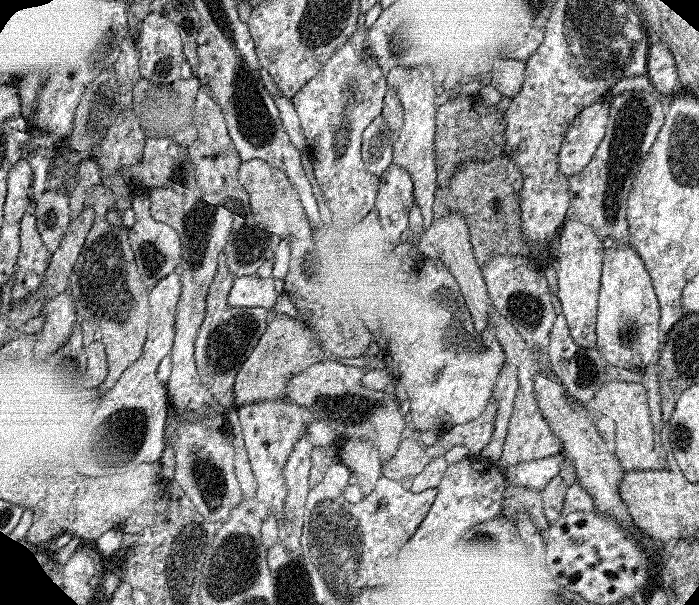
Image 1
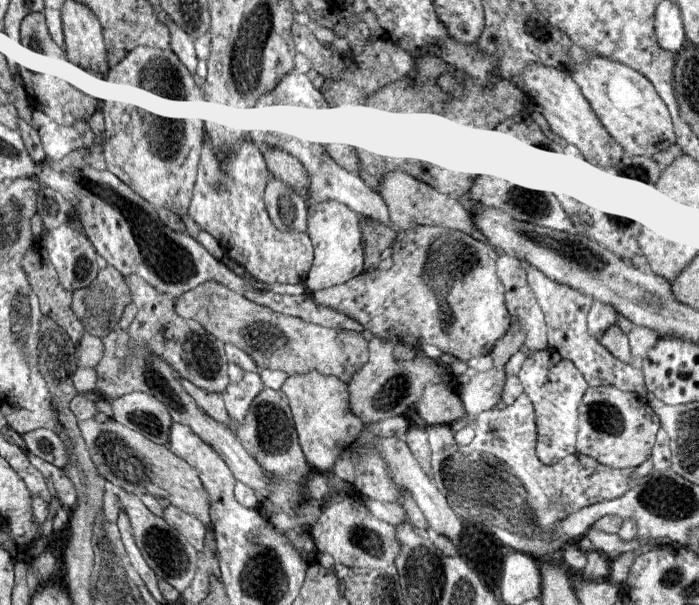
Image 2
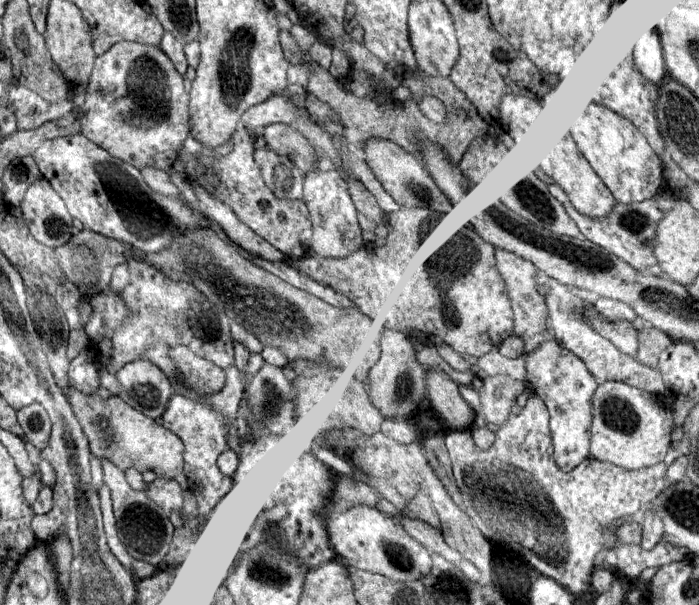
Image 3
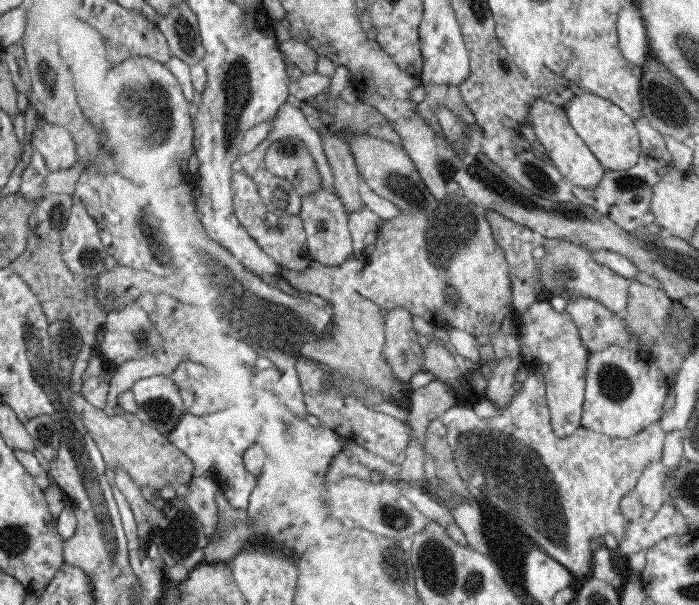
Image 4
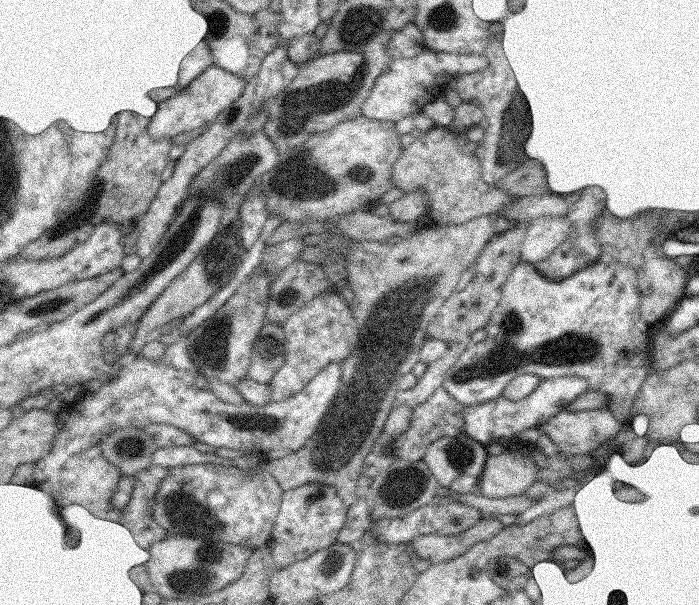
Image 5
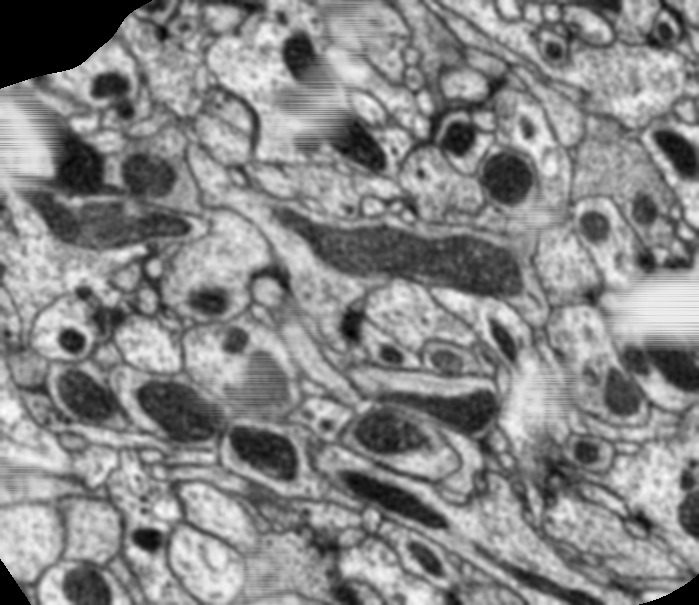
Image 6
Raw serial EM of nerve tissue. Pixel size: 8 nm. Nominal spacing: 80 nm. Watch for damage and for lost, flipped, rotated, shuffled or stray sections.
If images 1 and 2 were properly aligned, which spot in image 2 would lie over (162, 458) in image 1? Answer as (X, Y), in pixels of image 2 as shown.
(310, 559)

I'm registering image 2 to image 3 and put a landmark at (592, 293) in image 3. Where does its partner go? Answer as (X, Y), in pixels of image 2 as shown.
(585, 295)

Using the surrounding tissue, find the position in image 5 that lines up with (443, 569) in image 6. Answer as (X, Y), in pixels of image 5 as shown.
(47, 307)

